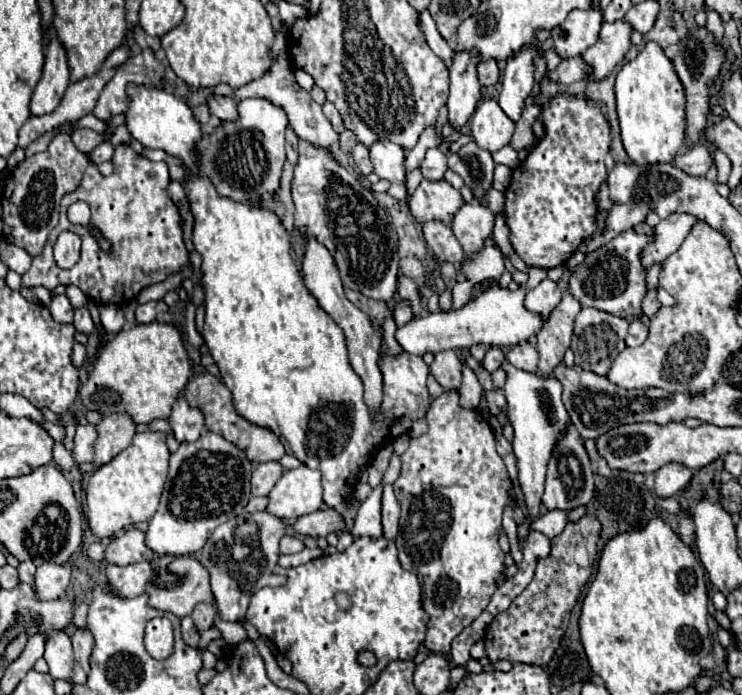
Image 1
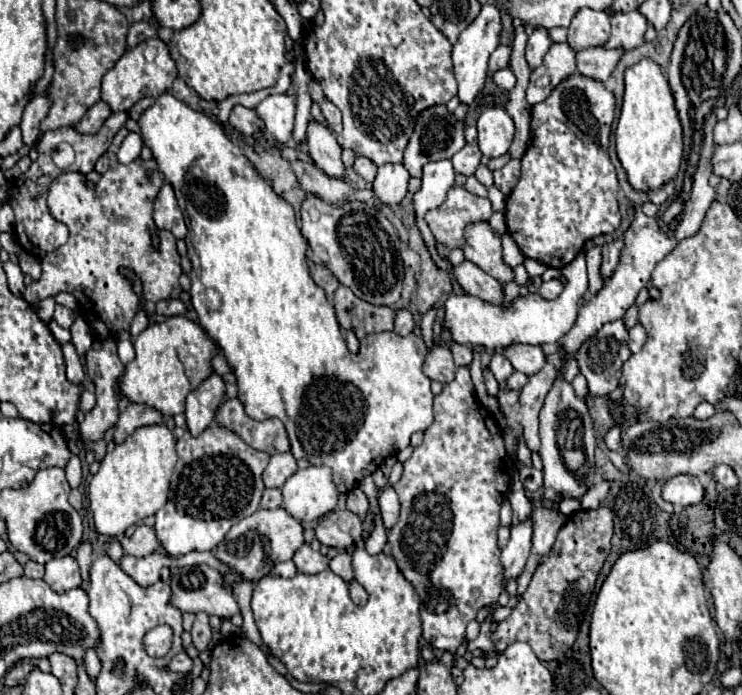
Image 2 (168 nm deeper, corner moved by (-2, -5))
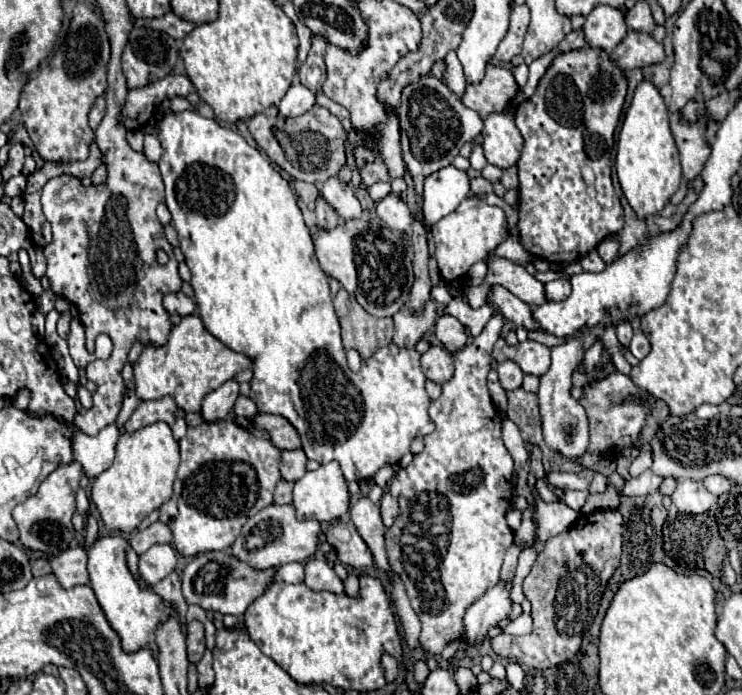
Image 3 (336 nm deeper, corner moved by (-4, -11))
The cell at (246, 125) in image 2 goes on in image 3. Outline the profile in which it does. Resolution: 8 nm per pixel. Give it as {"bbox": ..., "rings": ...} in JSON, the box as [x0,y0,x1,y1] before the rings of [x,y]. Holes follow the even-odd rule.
{"bbox":[247,105,347,183],"rings":[[[315,105],[299,117],[279,119],[279,115],[255,115],[247,121],[247,127],[257,141],[257,145],[267,153],[267,157],[277,163],[285,173],[297,181],[307,183],[325,183],[329,177],[335,177],[347,161],[345,139],[347,133],[341,121],[327,109]],[[267,119],[275,119],[267,123]]]}

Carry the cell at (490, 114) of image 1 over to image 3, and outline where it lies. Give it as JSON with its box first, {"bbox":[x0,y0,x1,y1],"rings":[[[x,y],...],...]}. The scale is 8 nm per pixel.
{"bbox":[483,113,523,169],"rings":[[[493,113],[485,119],[483,149],[491,165],[507,169],[521,157],[523,137],[507,113]]]}

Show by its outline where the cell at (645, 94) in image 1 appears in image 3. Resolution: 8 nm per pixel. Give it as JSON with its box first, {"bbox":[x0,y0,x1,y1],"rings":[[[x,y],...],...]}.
{"bbox":[615,81,681,219],"rings":[[[649,81],[639,83],[635,97],[619,131],[615,169],[625,199],[639,219],[661,213],[681,183],[681,161],[669,129],[669,113],[657,87]]]}

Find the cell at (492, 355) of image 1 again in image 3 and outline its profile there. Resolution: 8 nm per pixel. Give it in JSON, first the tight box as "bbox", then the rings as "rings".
{"bbox":[497,361,525,391],"rings":[[[503,361],[503,363],[499,363],[497,373],[499,373],[501,387],[503,387],[505,391],[515,391],[515,389],[519,389],[521,383],[523,383],[523,375],[525,375],[515,361]]]}

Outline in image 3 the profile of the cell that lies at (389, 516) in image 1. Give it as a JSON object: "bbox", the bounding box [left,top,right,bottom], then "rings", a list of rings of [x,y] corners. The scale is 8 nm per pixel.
{"bbox":[381,493,399,527],"rings":[[[385,493],[385,495],[383,495],[383,499],[381,499],[381,517],[383,517],[385,527],[391,527],[397,515],[399,515],[397,499],[395,499],[391,493]]]}

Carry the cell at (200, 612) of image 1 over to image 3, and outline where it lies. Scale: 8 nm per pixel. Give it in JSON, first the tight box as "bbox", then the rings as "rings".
{"bbox":[187,621,205,663],"rings":[[[191,621],[187,623],[187,659],[189,663],[199,663],[205,651],[205,631],[203,623]]]}

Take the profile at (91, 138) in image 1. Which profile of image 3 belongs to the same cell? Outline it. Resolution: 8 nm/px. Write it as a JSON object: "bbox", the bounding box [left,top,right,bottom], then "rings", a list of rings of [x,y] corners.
{"bbox":[89,95,105,129],"rings":[[[101,95],[101,97],[97,97],[97,101],[95,101],[95,105],[93,105],[91,113],[89,113],[89,125],[91,125],[91,129],[95,129],[101,123],[103,115],[105,115],[105,97]]]}

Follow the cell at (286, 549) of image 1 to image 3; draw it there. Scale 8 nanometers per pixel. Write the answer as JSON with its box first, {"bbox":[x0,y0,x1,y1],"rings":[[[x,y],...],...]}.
{"bbox":[305,559,345,593],"rings":[[[309,559],[305,565],[305,585],[313,591],[331,591],[345,593],[341,579],[335,571],[321,559]]]}

